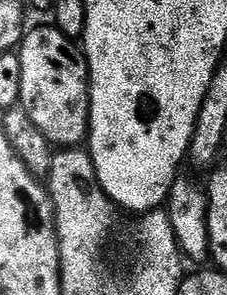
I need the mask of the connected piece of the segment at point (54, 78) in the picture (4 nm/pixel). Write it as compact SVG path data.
M51 24L41 29L29 28L18 46L22 63L20 105L30 120L54 147L75 149L88 139L88 62L81 46Z

